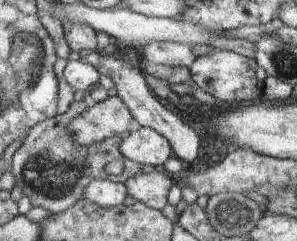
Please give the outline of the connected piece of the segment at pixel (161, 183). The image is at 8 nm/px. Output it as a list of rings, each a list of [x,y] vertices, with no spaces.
[[[154,169],[131,177],[125,183],[129,195],[157,210],[164,209],[168,205],[168,193],[174,181],[166,171],[162,170]]]

